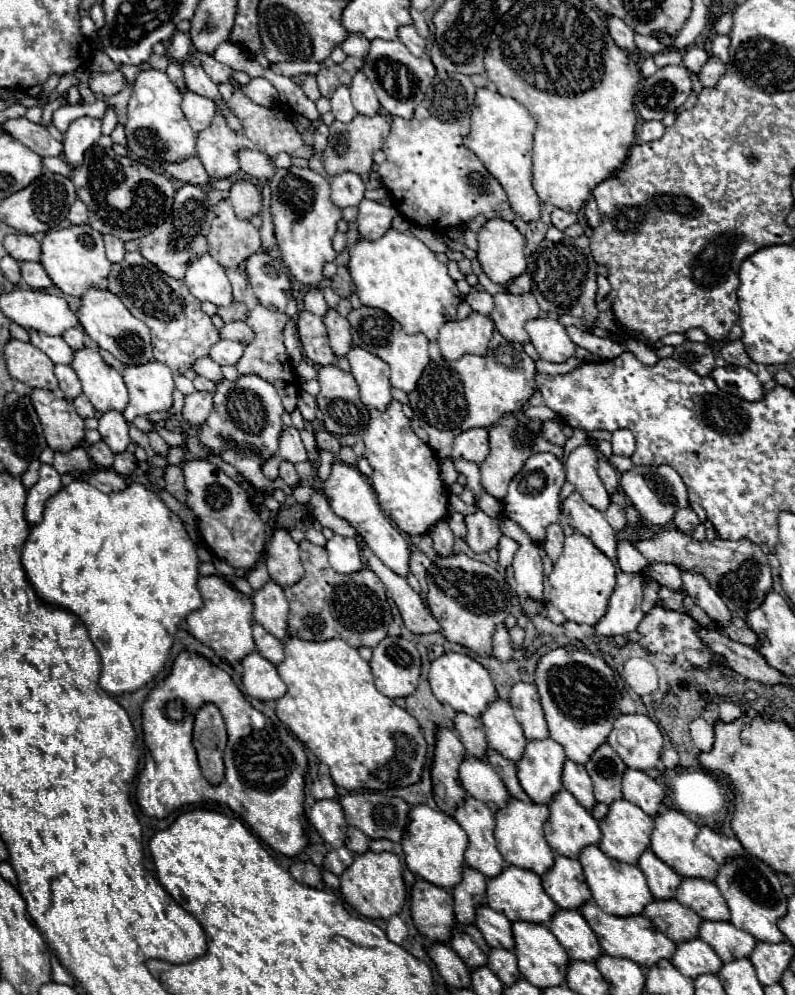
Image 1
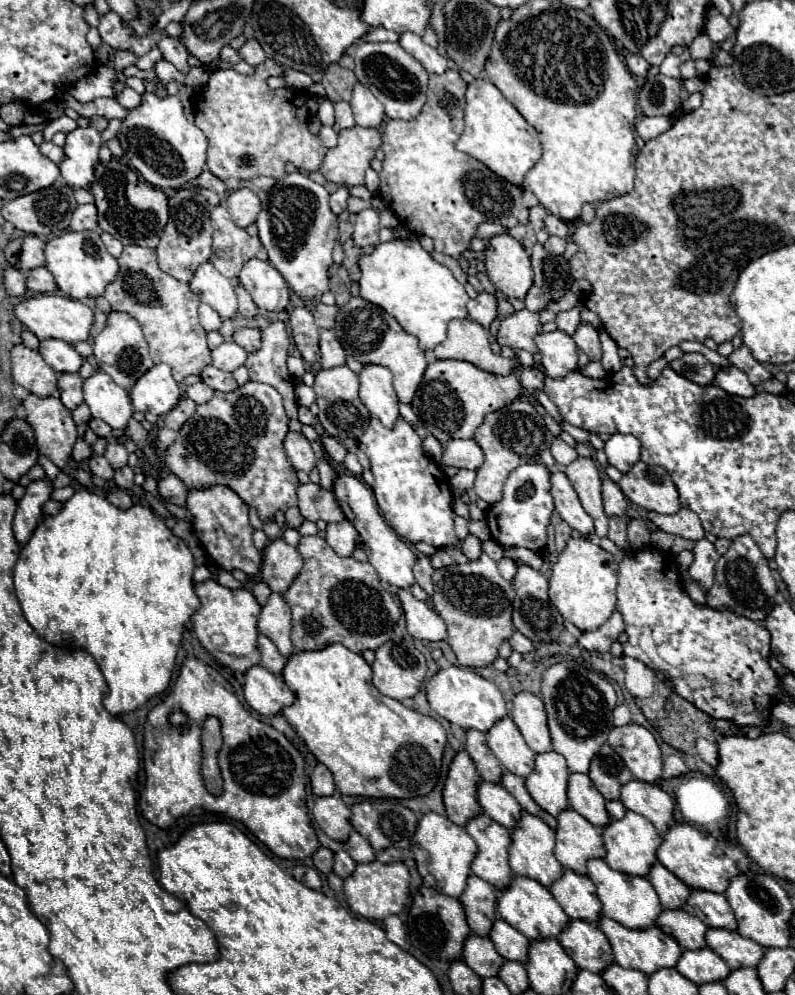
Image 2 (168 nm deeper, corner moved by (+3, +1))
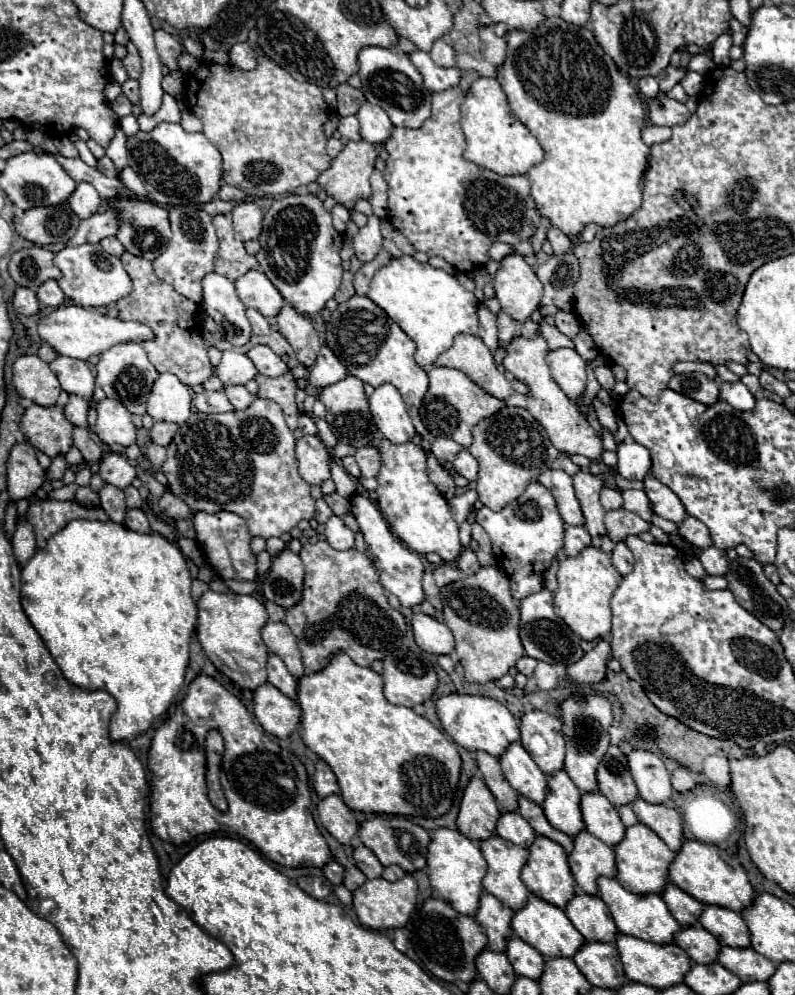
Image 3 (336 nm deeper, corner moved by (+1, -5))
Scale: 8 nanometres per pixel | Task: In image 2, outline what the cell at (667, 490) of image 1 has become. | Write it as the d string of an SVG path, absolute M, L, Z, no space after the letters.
M636 462L630 472L622 474L622 480L618 484L632 504L648 512L676 514L680 510L676 484L662 466Z

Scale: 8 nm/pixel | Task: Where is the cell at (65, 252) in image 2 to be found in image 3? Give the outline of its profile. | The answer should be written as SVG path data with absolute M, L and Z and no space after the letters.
M100 244L66 246L54 256L54 264L62 270L62 278L58 280L62 292L66 294L68 300L72 300L78 306L84 308L108 306L132 292L132 280L122 268L122 262L112 254L104 254Z

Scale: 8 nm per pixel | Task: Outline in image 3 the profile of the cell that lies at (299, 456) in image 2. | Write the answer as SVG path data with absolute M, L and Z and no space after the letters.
M304 436L296 442L300 476L308 484L322 486L330 478L330 452L318 436Z

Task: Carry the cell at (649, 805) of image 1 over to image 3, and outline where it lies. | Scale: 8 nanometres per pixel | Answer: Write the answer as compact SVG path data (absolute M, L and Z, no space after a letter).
M642 798L632 802L632 810L636 812L638 820L646 824L650 830L654 830L670 850L678 852L684 842L682 832L682 816L664 804L648 804Z

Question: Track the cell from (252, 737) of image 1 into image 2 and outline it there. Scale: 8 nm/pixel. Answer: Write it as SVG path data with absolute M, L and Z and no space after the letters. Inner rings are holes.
M188 656L180 668L176 684L172 692L162 700L162 704L154 706L148 712L146 728L144 728L144 770L146 770L146 786L140 796L140 810L146 820L160 828L170 828L176 818L184 814L198 814L200 810L226 814L234 820L240 820L272 854L288 860L302 860L316 852L320 846L314 834L314 828L308 820L306 808L306 778L304 778L304 758L302 754L266 722L260 722L252 716L250 710L238 702L234 688L208 664L202 660ZM206 716L216 716L222 722L224 744L220 750L220 770L224 778L224 790L220 796L212 796L206 790L201 775L201 724Z

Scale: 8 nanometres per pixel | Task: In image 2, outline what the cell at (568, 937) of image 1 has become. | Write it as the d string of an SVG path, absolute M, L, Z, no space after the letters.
M570 920L558 934L558 942L578 968L602 972L612 964L612 948L594 922Z

